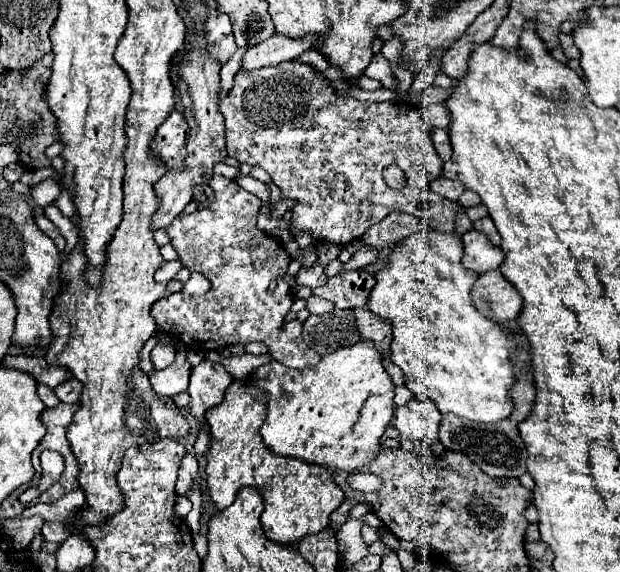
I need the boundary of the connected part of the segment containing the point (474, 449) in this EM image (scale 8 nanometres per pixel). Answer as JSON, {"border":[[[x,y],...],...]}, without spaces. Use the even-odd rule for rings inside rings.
{"border":[[[516,380],[512,386],[514,398],[514,412],[496,424],[476,424],[470,420],[460,420],[452,414],[442,416],[440,422],[440,442],[454,452],[464,452],[470,460],[480,466],[482,472],[490,476],[506,476],[506,478],[520,478],[526,472],[526,448],[518,434],[518,424],[532,414],[532,406],[536,400],[536,386],[528,380]]]}

